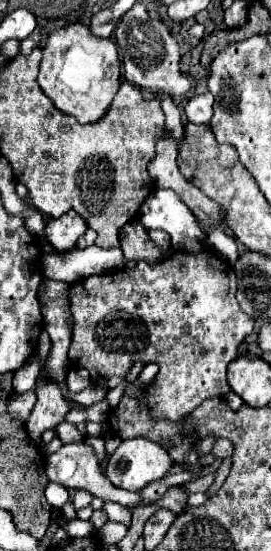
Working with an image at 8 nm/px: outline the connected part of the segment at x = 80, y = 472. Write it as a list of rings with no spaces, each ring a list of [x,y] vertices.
[[[83,442],[79,444],[67,444],[67,446],[61,446],[57,452],[49,454],[47,460],[45,460],[45,474],[51,482],[57,482],[65,488],[83,488],[83,490],[89,490],[91,494],[99,496],[101,500],[113,500],[113,502],[119,502],[123,506],[133,506],[139,502],[139,494],[137,492],[123,492],[121,488],[115,488],[105,474],[99,472],[99,466],[97,466],[97,458],[93,454],[93,450],[89,446],[85,446]]]

